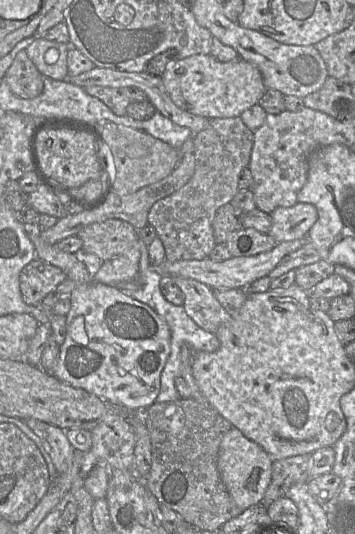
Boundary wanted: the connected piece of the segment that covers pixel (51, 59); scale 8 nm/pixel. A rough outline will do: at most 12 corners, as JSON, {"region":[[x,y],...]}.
{"region":[[39,38],[25,51],[43,76],[69,75],[69,43]]}

